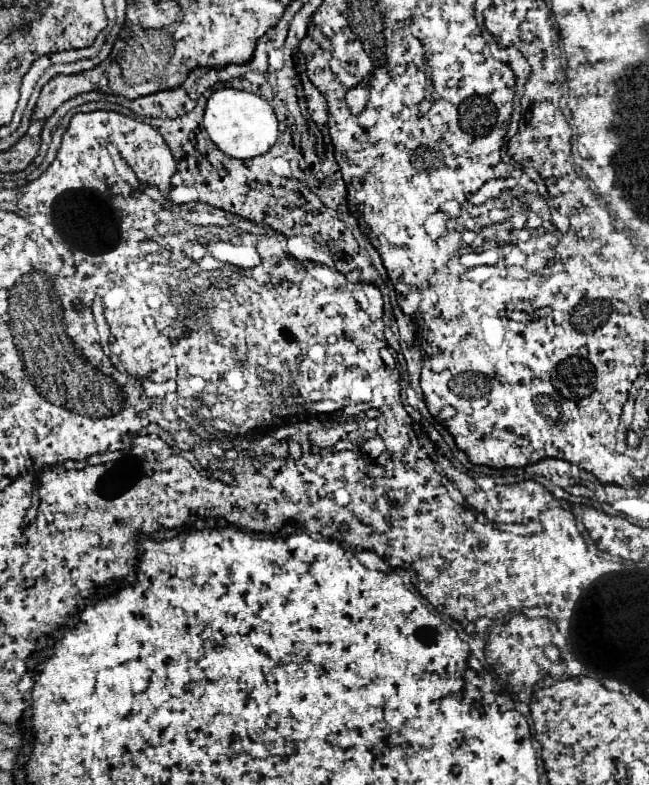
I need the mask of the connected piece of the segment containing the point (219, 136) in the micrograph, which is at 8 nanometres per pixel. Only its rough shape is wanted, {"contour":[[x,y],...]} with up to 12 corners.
{"contour":[[221,88],[205,130],[231,158],[255,158],[277,140],[277,116],[253,92]]}

